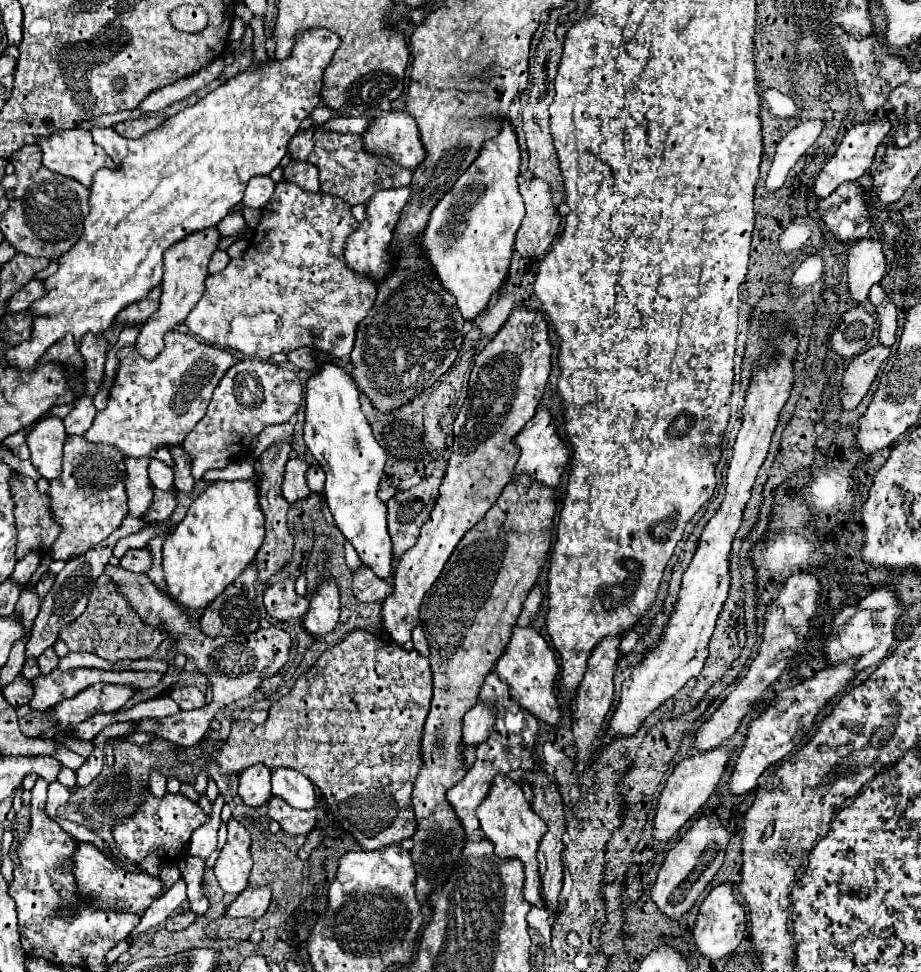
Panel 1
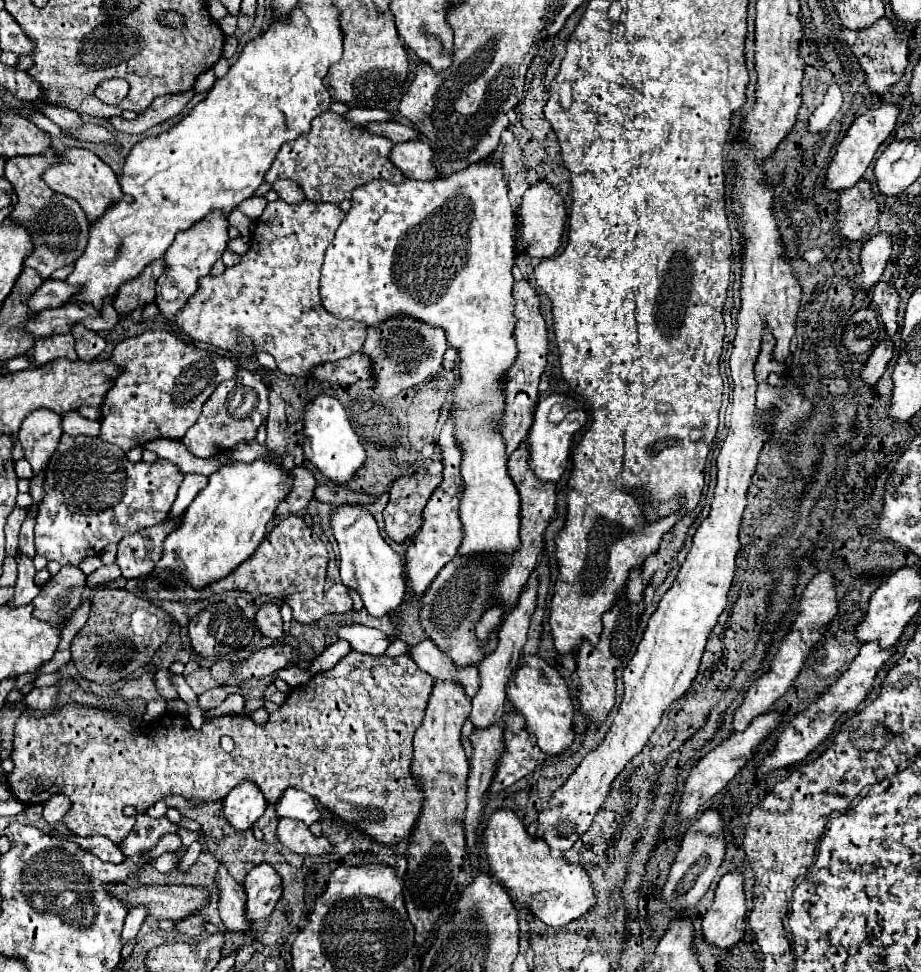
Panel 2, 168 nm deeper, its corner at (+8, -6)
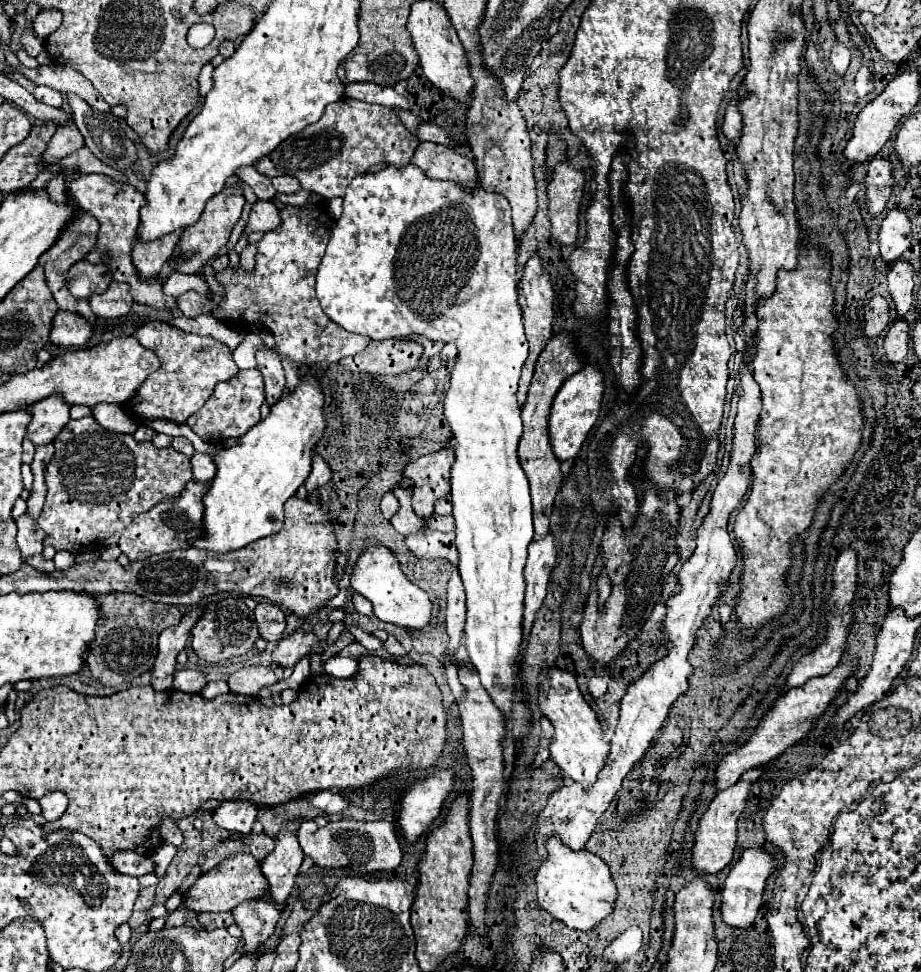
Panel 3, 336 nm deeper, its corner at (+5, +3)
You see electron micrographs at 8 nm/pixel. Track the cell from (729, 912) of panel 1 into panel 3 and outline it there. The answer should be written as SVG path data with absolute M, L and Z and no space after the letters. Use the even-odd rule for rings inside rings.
M745 849L739 861L731 867L725 887L723 887L723 901L721 901L721 917L729 927L749 927L761 907L761 897L765 889L767 875L773 871L777 861L765 849Z

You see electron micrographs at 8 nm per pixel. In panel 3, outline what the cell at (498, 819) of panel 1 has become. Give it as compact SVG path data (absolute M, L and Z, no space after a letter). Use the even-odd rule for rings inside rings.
M551 837L547 841L547 859L541 861L535 873L535 883L539 907L547 911L553 919L563 921L573 929L589 931L613 911L617 889L611 879L607 863L603 863L597 855L585 849L581 851L569 849L557 837Z

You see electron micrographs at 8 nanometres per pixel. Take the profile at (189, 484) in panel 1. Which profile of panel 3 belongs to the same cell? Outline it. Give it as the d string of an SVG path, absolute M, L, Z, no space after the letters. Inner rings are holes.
M171 437L171 447L173 447L175 451L181 451L181 453L187 455L187 457L191 457L191 455L195 453L191 441L185 439L185 437Z

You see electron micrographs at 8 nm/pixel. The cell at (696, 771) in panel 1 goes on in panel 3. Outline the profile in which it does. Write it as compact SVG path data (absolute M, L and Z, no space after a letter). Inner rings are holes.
M845 661L841 665L837 665L829 675L821 675L821 677L813 677L809 679L803 687L795 687L795 689L789 689L783 697L779 697L775 701L773 707L769 707L769 711L761 717L759 725L753 729L751 737L741 745L737 747L733 753L727 753L717 769L715 769L715 787L717 791L723 791L731 785L737 783L737 779L757 767L757 765L763 765L767 761L771 761L773 757L777 757L779 753L783 753L789 745L797 743L807 731L809 727L813 725L813 721L825 711L825 707L831 703L831 699L837 695L839 687L843 685L843 681L853 673L853 667L857 665L857 661Z

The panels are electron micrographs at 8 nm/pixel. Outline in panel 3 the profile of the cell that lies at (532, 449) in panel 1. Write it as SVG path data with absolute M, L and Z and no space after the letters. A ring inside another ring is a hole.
M585 365L581 371L571 375L557 391L551 413L549 413L549 441L551 441L553 455L559 461L571 461L577 457L587 433L591 431L591 427L599 417L603 391L605 391L603 375L595 365Z

